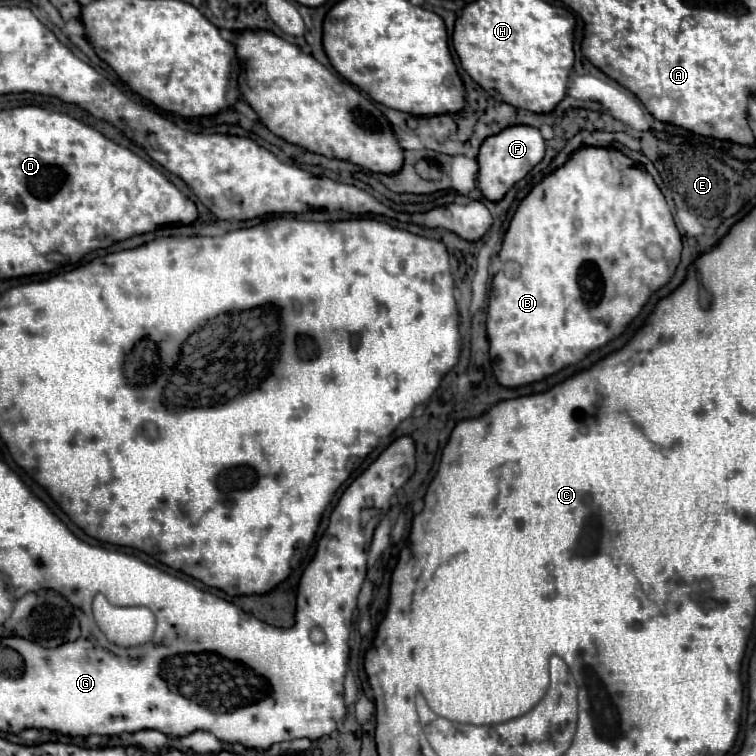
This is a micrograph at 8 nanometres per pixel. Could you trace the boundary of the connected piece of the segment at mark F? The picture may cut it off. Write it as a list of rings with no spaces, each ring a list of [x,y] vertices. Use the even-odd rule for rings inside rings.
[[[505,127],[501,135],[491,135],[479,147],[479,173],[477,173],[477,187],[489,201],[499,201],[505,193],[523,179],[545,155],[545,139],[541,137],[537,127]]]

